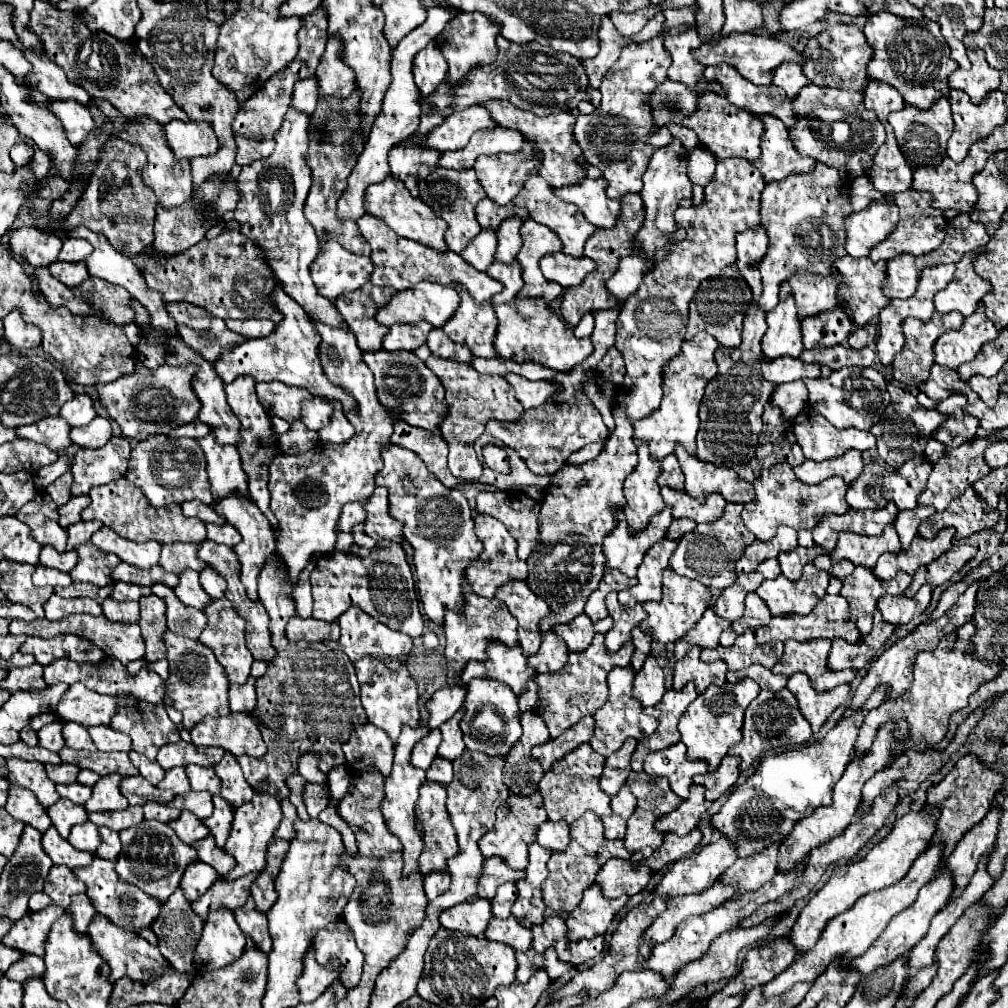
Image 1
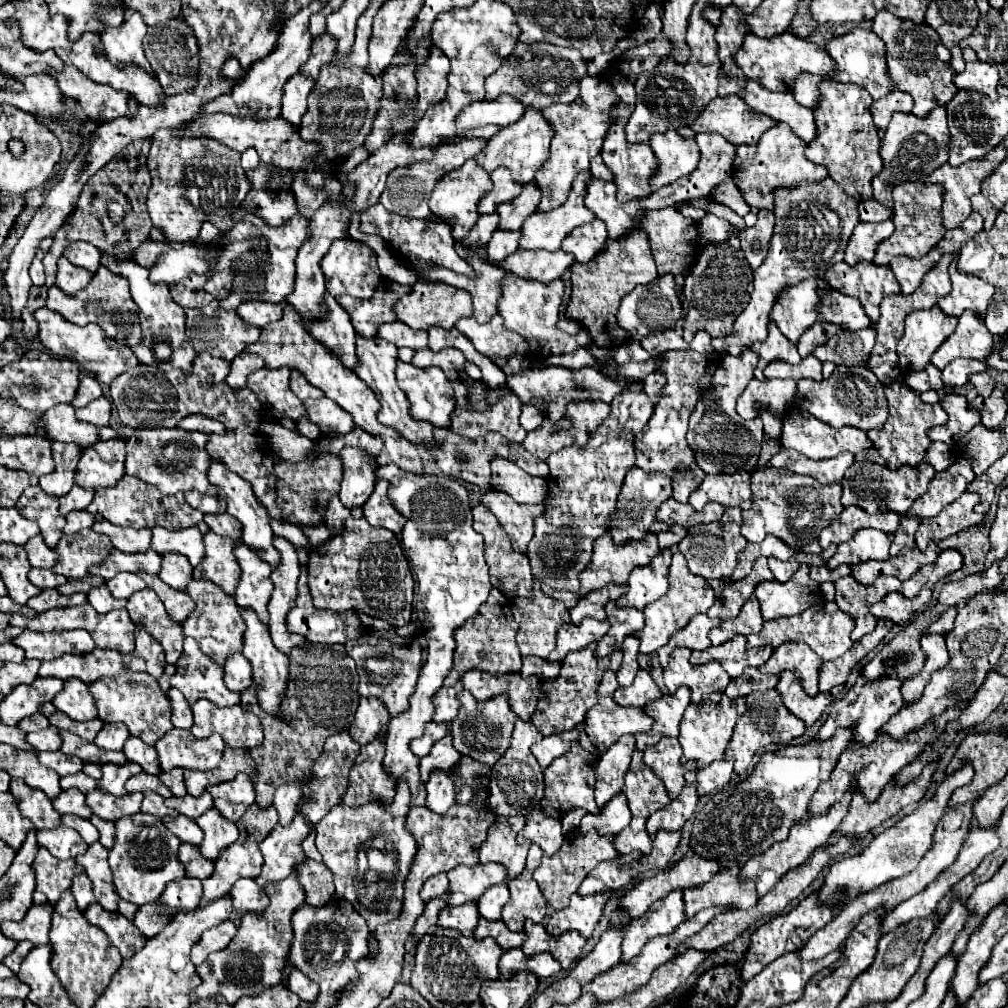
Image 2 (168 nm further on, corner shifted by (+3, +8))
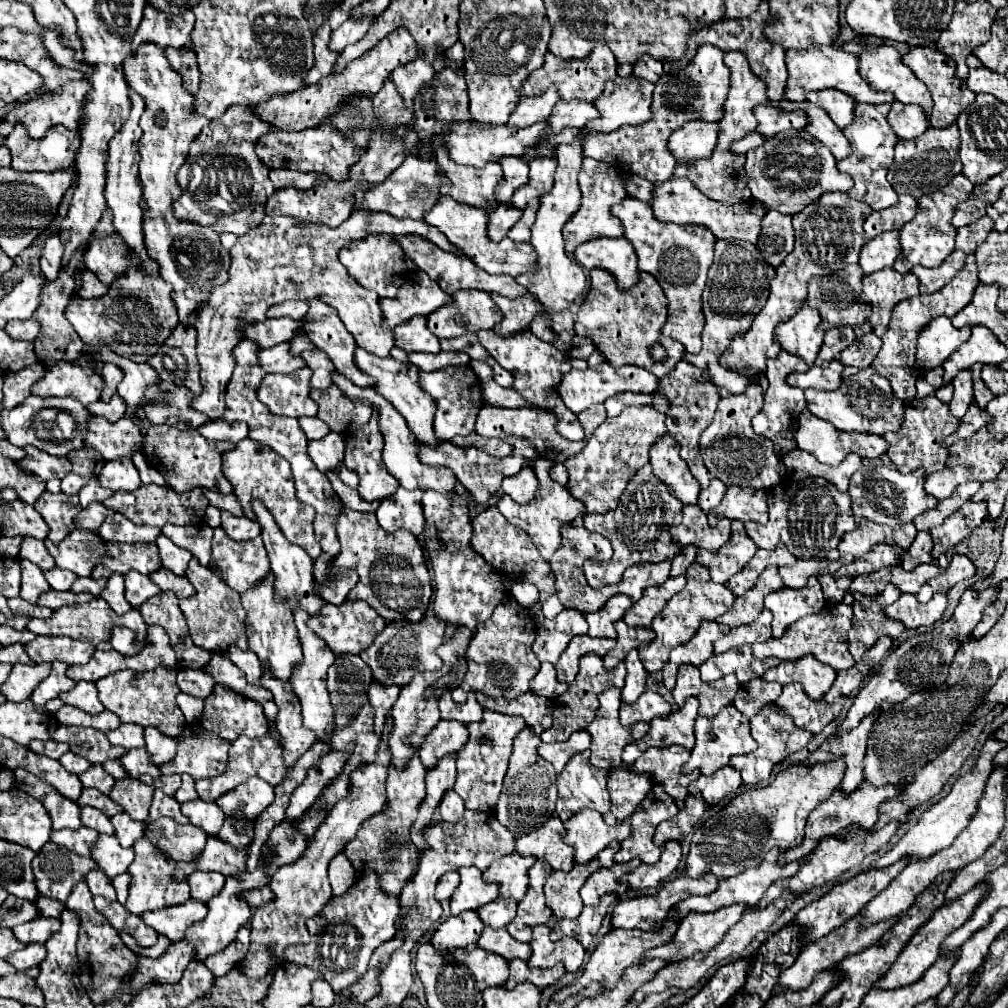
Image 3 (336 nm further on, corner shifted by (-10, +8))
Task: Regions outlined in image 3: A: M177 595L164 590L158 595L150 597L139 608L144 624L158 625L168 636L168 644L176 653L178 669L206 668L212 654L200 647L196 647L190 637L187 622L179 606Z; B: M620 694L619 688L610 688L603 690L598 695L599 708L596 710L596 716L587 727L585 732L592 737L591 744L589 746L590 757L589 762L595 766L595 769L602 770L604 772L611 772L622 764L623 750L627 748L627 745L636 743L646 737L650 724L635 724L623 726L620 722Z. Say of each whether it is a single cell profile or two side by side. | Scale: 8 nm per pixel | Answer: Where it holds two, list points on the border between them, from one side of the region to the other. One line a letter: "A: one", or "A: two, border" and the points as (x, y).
A: one
B: one

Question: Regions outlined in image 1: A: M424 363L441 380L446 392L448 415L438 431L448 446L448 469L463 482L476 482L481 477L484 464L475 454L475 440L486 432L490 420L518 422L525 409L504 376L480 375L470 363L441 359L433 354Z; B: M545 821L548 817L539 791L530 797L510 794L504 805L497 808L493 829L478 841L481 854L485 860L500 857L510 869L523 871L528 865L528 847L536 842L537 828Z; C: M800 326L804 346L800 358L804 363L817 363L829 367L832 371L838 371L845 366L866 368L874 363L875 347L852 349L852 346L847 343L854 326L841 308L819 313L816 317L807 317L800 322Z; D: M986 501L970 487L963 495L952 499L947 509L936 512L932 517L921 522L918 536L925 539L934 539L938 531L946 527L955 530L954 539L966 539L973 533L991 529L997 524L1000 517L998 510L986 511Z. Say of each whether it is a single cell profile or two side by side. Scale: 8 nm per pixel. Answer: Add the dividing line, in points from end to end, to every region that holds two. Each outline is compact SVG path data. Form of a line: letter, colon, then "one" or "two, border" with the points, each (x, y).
A: one
B: one
C: two, border (846, 343), (825, 347), (804, 350)
D: one

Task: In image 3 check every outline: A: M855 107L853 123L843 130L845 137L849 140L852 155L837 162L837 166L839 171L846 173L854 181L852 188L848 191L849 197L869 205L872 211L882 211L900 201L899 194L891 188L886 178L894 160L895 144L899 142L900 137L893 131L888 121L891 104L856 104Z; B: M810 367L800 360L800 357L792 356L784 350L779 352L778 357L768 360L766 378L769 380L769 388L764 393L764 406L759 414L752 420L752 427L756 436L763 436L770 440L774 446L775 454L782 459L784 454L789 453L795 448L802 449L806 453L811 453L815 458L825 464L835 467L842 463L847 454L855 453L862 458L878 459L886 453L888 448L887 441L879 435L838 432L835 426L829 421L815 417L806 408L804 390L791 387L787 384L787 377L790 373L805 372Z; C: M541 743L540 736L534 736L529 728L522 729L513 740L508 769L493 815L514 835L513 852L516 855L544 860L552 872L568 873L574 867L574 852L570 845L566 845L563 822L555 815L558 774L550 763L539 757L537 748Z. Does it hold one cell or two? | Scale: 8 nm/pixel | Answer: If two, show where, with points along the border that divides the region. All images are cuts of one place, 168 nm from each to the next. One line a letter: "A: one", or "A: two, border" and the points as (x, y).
A: one
B: two, border (806, 408), (798, 415), (796, 428), (793, 433), (797, 447)
C: two, border (554, 815), (537, 828), (526, 833), (520, 833), (515, 837)

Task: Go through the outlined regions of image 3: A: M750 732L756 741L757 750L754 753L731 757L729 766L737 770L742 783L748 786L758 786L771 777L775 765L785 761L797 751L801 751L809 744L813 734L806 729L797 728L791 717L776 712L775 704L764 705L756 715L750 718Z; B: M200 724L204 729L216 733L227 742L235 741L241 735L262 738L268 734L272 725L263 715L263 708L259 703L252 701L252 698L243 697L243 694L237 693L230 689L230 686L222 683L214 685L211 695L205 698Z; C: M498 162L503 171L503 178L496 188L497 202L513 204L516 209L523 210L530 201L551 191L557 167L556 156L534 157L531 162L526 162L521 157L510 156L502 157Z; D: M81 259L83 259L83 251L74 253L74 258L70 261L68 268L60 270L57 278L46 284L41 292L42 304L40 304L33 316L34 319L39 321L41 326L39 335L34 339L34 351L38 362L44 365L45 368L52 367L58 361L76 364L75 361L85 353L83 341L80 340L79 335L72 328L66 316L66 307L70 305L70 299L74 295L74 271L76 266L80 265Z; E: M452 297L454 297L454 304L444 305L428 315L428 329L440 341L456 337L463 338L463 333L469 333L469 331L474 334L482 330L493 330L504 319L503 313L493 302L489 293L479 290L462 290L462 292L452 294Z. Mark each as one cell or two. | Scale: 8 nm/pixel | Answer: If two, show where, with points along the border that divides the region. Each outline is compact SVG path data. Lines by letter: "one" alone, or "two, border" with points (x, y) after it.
A: one
B: one
C: two, border (528, 162), (527, 181), (512, 195), (511, 203)
D: one
E: one

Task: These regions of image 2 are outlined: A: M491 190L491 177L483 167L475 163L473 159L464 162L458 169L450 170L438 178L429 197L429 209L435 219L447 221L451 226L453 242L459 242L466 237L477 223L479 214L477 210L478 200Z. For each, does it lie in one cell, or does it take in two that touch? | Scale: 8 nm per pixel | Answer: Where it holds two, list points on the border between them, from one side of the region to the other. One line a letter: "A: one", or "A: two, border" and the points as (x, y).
A: one

